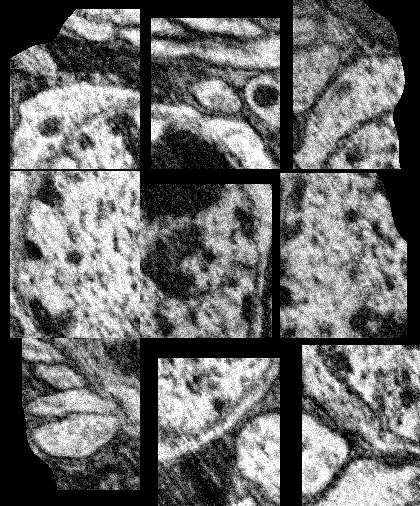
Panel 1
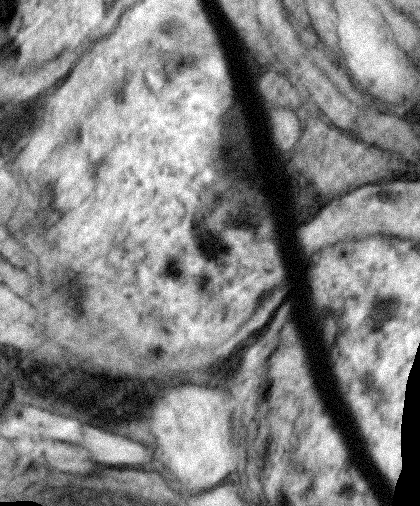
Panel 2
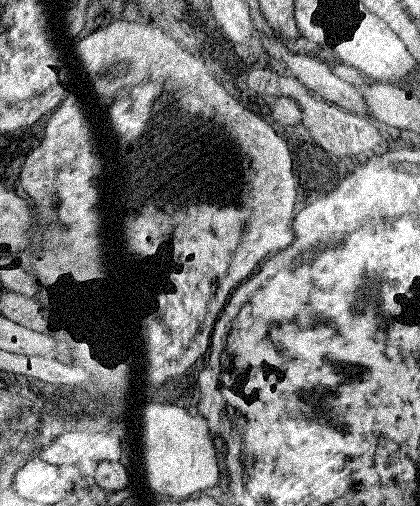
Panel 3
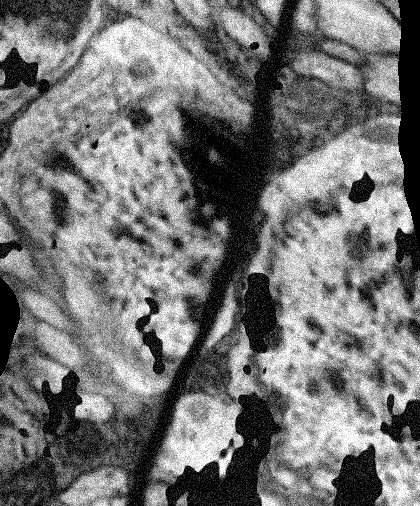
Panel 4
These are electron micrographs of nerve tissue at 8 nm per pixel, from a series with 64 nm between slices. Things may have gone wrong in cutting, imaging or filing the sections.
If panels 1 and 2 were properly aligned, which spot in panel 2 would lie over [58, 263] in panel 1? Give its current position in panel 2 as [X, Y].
[90, 161]

